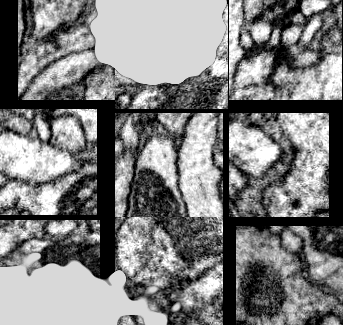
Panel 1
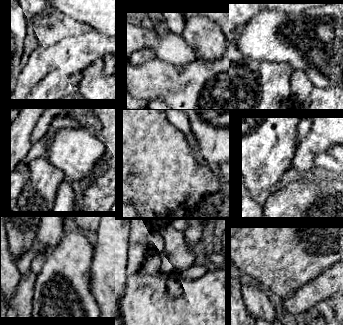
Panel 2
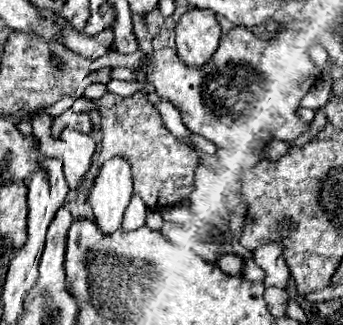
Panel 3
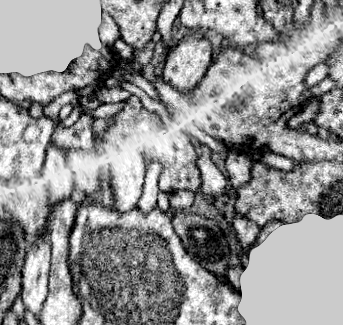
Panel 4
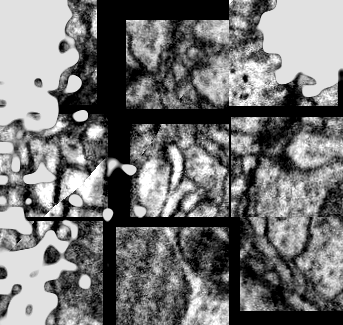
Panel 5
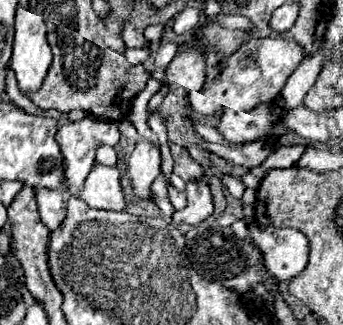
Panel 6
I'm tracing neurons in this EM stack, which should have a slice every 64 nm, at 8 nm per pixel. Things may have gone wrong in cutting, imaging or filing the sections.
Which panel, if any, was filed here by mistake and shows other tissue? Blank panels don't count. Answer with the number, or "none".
none

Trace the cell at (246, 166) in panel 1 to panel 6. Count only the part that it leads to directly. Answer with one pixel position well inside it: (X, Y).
(102, 190)

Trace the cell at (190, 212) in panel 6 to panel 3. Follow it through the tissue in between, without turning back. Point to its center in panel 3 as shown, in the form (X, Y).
(178, 215)

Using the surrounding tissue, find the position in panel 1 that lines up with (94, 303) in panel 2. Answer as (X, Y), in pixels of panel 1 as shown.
(182, 198)

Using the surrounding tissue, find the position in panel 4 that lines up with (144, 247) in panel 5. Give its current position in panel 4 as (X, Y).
(142, 235)

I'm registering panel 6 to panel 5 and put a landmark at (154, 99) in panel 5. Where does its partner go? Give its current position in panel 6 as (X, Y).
(160, 83)

